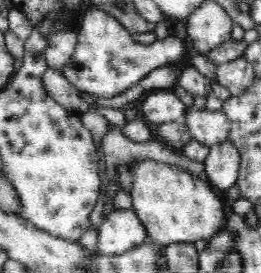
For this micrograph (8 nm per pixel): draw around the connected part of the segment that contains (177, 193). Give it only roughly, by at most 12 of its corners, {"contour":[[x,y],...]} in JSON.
{"contour":[[139,160],[132,209],[148,241],[213,239],[227,222],[208,181]]}

